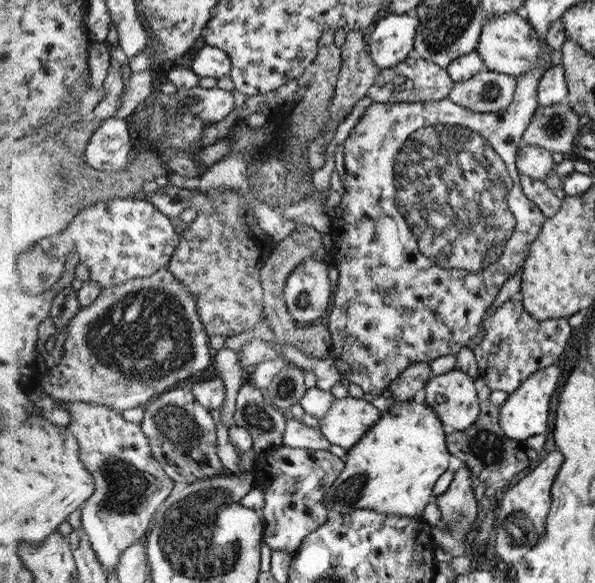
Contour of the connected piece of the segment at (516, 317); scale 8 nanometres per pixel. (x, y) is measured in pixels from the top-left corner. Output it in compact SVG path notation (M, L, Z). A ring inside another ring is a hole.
M508 300L483 321L485 336L474 349L478 378L492 389L513 393L533 373L555 365L569 345L573 328L565 318L537 320L526 311L522 301Z

